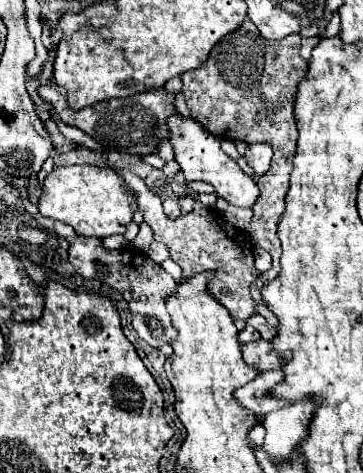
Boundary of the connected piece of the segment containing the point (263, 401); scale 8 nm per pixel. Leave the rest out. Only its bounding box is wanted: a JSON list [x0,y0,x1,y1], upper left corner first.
[235,371,281,413]

